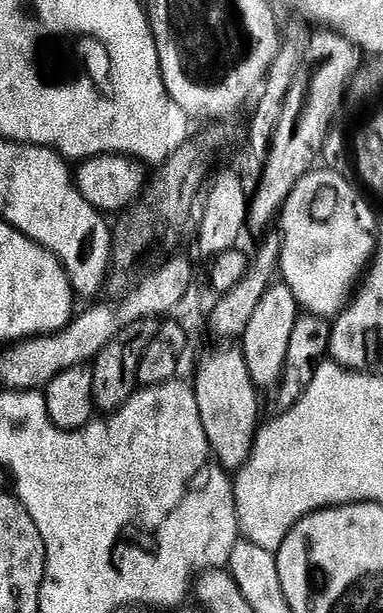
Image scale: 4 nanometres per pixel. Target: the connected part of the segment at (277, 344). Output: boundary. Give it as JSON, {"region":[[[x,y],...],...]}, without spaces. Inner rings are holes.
{"region":[[[275,283],[267,295],[259,299],[259,307],[255,307],[251,323],[247,323],[247,331],[239,338],[239,348],[245,356],[247,371],[251,371],[251,379],[258,390],[272,390],[281,382],[283,367],[287,363],[287,342],[291,340],[291,330],[295,327],[298,315],[295,295],[291,295],[291,287],[283,283]]]}

